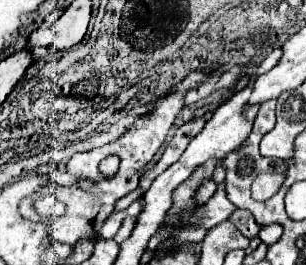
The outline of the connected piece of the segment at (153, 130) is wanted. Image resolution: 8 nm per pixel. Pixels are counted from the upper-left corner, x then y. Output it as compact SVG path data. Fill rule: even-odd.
M202 69L192 71L192 73L190 73L190 75L188 75L180 85L176 85L176 87L174 87L174 91L170 91L166 97L158 99L156 109L154 109L150 115L146 115L146 117L138 119L136 127L134 127L132 131L128 131L124 137L120 137L118 141L114 141L114 143L110 143L110 145L104 145L104 147L98 147L98 149L92 149L92 151L86 151L86 153L76 153L76 155L68 161L66 171L68 171L70 175L90 179L90 181L94 182L94 189L91 188L85 190L78 188L75 185L67 187L49 187L48 184L20 202L19 212L21 216L31 221L41 221L48 224L52 237L54 237L54 239L58 239L60 243L76 245L76 243L78 243L80 239L84 239L84 237L94 237L94 239L96 239L96 235L98 235L98 231L100 231L102 223L104 223L104 221L110 217L110 213L114 211L116 201L118 201L120 197L128 195L130 191L134 191L134 189L138 187L138 181L140 181L142 169L152 161L152 157L156 155L156 151L158 151L158 149L160 149L160 145L164 143L168 129L172 127L172 123L174 123L174 119L176 119L178 111L180 111L180 109L182 109L182 105L184 105L184 93L186 93L192 85L198 85L198 83L202 83L204 79L208 79L208 75L210 75L210 69L206 69L206 71L202 71ZM108 155L118 155L118 157L122 159L122 161L120 161L120 169L118 169L118 173L114 175L114 179L104 179L104 177L100 175L100 171L98 171L100 161L102 161L104 157L108 157ZM50 190L51 195L55 195L56 197L59 197L61 201L65 202L66 207L68 207L68 211L66 211L66 215L64 215L64 217L60 217L60 219L54 219L54 221L49 222L44 221L44 219L34 211L33 202L39 198L44 191Z

